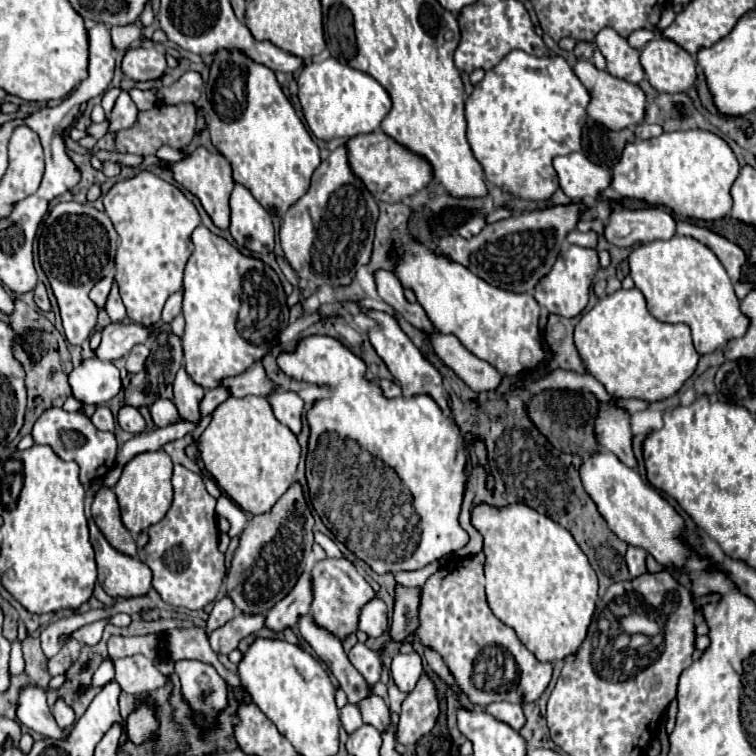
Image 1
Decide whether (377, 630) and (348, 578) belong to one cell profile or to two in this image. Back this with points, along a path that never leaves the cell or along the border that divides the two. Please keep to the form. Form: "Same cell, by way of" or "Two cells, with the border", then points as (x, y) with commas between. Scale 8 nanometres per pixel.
Two cells, with the border (358, 630), (359, 617), (361, 611), (363, 610), (363, 607), (376, 596)

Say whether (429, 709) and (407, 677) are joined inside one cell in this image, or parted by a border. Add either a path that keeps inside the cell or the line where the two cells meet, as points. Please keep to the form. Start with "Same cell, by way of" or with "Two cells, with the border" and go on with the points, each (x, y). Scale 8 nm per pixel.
Two cells, with the border (407, 694), (413, 691), (414, 686), (417, 684), (418, 678), (421, 678), (421, 675), (425, 672)

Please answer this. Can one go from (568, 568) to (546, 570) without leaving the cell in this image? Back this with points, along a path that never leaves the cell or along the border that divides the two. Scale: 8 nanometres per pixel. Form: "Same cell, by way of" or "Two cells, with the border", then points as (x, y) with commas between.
Same cell, by way of (557, 566)

